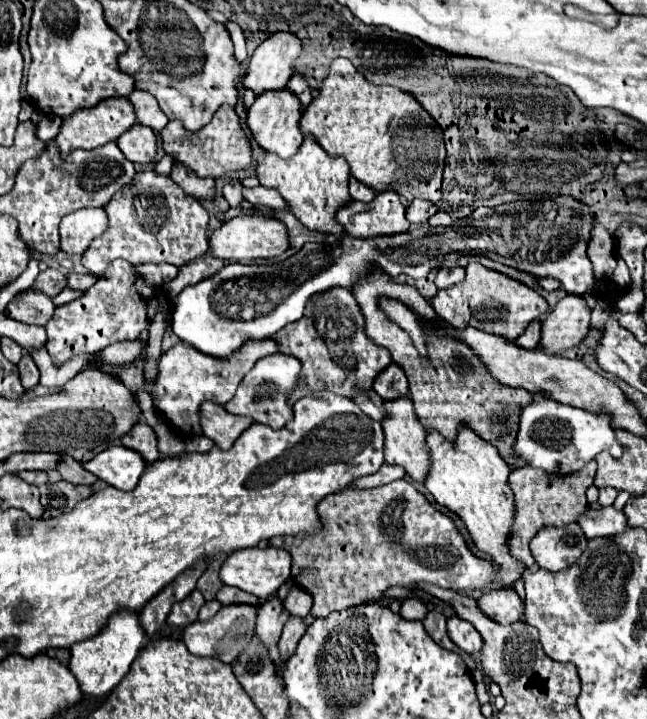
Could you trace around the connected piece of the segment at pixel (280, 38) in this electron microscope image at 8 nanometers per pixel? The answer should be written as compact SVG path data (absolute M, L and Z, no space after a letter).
M274 33L264 39L250 63L242 85L256 95L266 91L280 91L292 77L292 63L302 51L302 41L294 33Z

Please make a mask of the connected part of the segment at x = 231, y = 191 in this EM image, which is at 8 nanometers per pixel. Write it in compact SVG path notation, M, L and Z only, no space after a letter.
M238 179L228 181L228 183L224 185L224 189L222 189L222 197L230 203L230 207L240 207L238 203L244 201L244 199L242 199L242 185L240 185L240 181L238 181Z

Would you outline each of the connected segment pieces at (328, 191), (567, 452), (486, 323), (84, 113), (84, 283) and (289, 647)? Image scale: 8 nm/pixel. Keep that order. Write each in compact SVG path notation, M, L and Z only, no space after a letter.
M306 137L300 145L298 153L290 159L280 159L272 153L266 153L262 163L258 165L258 181L264 187L276 189L282 199L288 203L288 209L292 215L310 231L330 233L336 239L344 237L344 227L336 221L336 213L352 203L352 197L348 193L348 179L350 179L350 167L344 159L330 157L324 153L314 137Z
M534 395L534 401L522 407L520 433L516 437L516 453L528 461L532 467L544 469L554 475L568 475L582 469L598 453L610 453L612 457L622 457L622 449L610 427L610 417L592 415L584 409L556 403L544 395Z
M468 263L464 269L466 277L462 283L442 289L430 299L430 305L436 309L436 313L442 315L444 321L454 329L474 327L492 335L506 337L508 341L516 341L516 337L524 333L530 321L548 311L548 303L524 283L518 283L498 271L486 269L480 263Z
M110 97L110 99L100 101L100 105L96 105L92 109L82 109L82 111L74 113L72 117L64 119L60 133L56 137L56 143L60 147L62 157L66 157L68 153L72 153L78 147L80 149L96 149L108 141L116 141L134 123L136 123L136 113L134 113L134 105L130 103L130 99L128 97Z
M70 273L68 275L68 287L72 287L72 289L82 289L82 291L86 291L88 287L92 287L94 283L96 283L96 279L98 279L98 275L78 275L78 273Z
M290 617L290 619L288 619L288 623L286 623L284 629L282 629L280 643L278 643L278 651L280 651L280 659L276 661L276 667L278 667L278 669L280 669L280 665L284 663L284 659L288 659L288 657L294 653L300 637L306 633L306 627L308 627L308 623L306 623L306 619L302 619L302 617Z

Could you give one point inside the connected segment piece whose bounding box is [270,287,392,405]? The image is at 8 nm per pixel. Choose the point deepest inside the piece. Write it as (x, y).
(329, 341)

